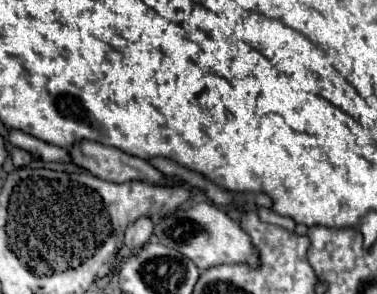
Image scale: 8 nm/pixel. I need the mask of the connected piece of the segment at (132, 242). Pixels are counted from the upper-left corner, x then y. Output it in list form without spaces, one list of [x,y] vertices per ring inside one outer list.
[[[141,218],[131,226],[139,226],[139,230],[133,228],[133,230],[129,230],[129,234],[125,234],[125,246],[129,250],[139,250],[141,246],[145,246],[149,242],[149,238],[153,234],[153,228],[149,230],[149,226],[153,226],[153,222],[149,218]]]

